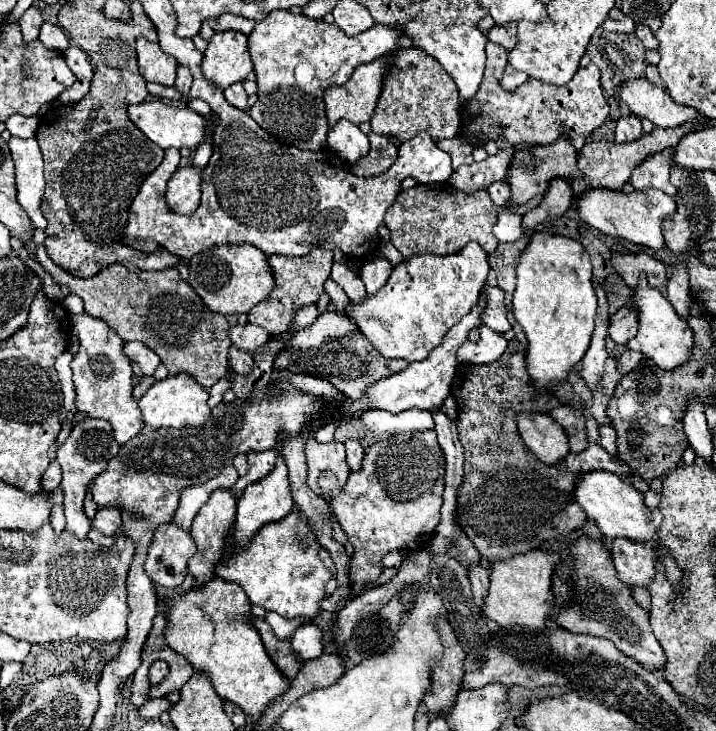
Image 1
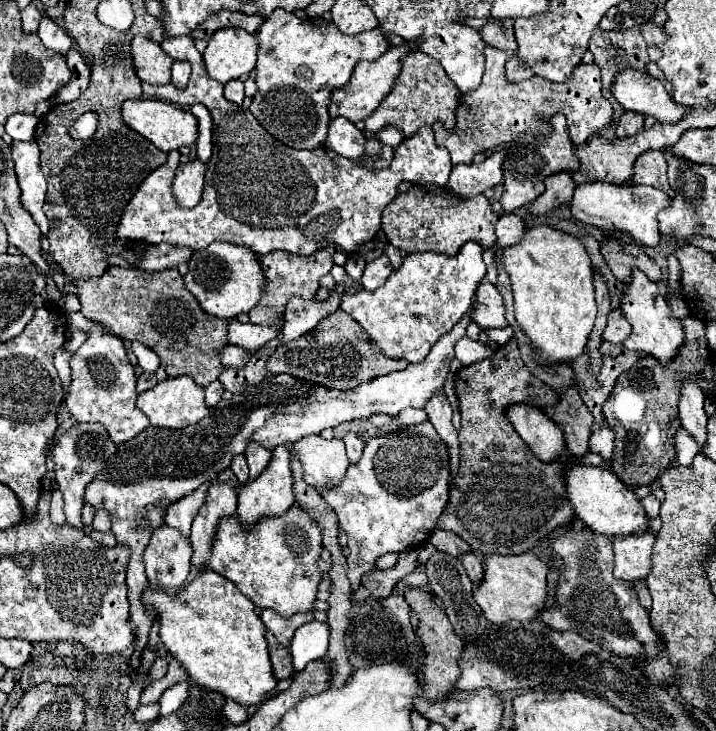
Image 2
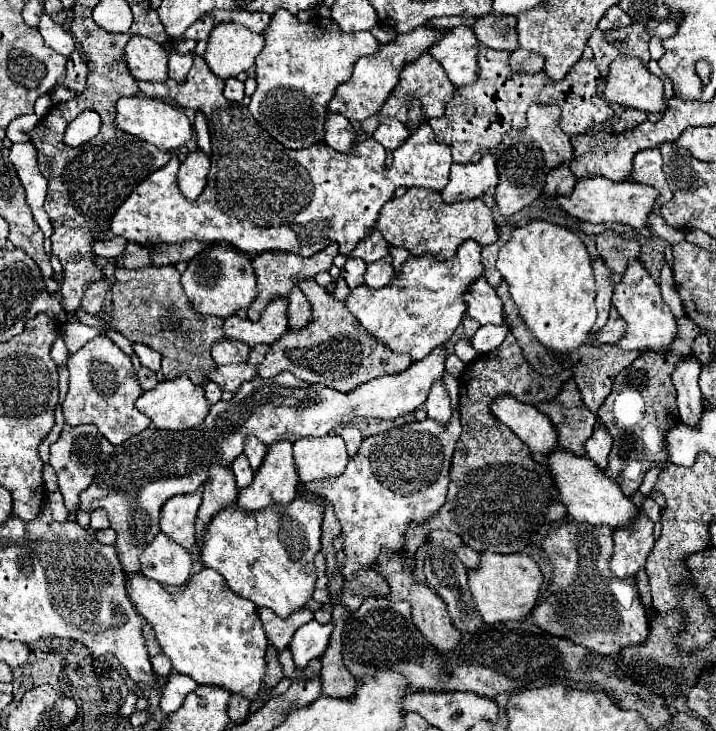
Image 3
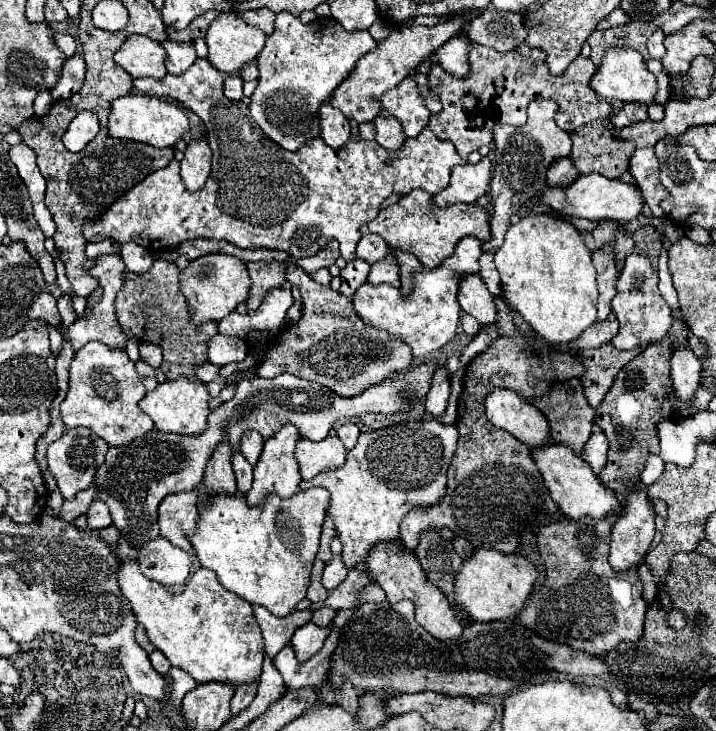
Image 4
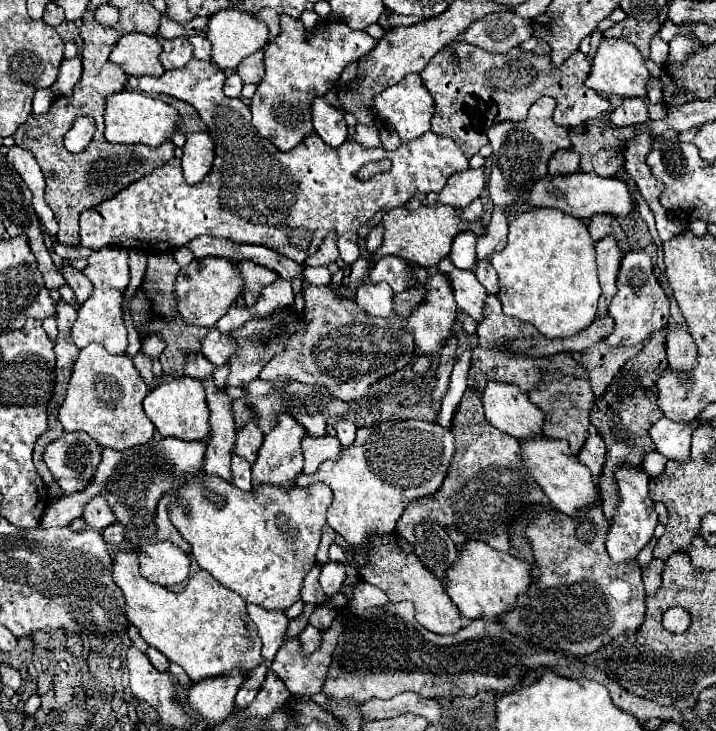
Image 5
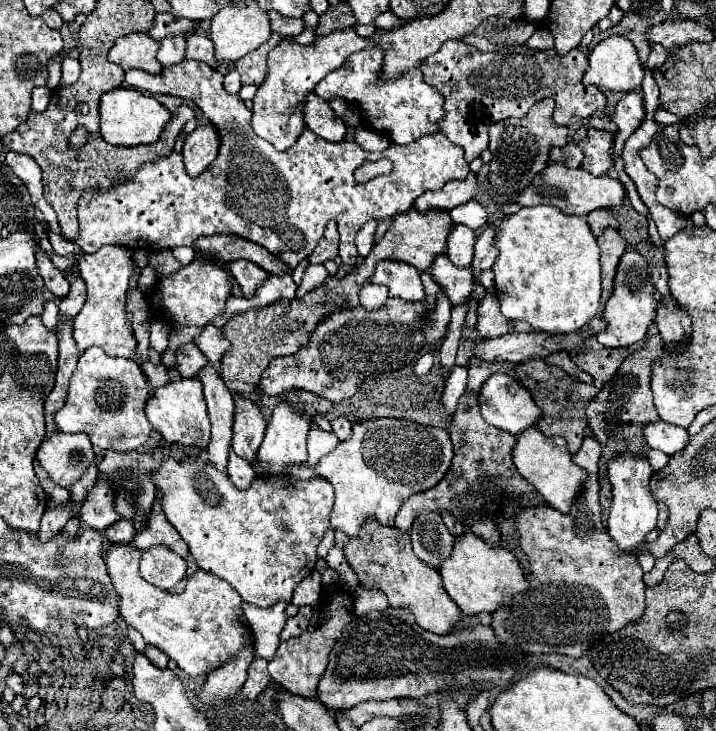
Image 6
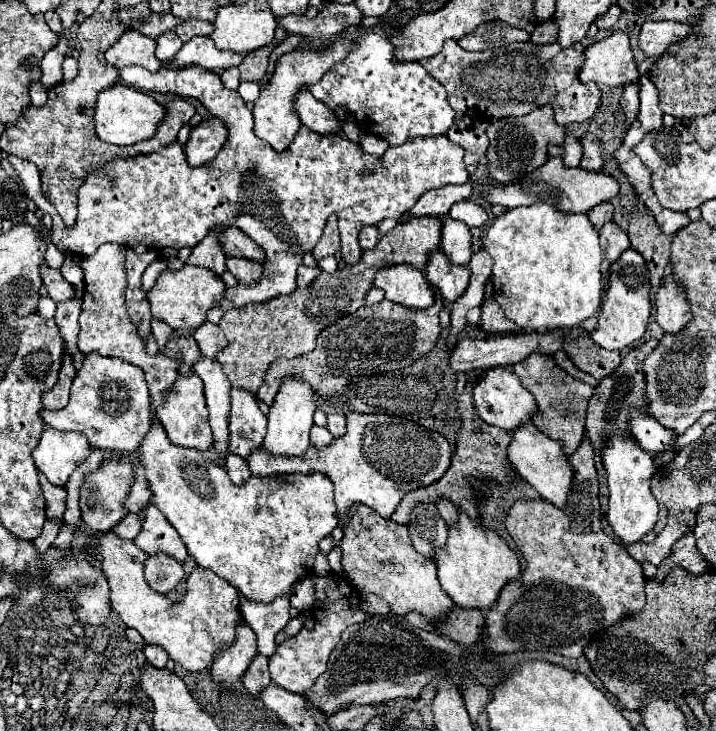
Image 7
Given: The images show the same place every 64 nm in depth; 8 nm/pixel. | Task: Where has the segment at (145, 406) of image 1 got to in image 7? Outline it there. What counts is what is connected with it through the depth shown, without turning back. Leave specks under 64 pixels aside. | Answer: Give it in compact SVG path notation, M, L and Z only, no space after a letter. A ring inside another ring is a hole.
M182 374L174 388L166 394L166 402L160 406L160 410L156 412L156 420L166 428L166 434L170 438L170 442L184 446L184 448L194 448L194 450L210 450L214 436L210 430L210 422L208 422L208 410L206 410L206 402L204 402L204 386L200 382L200 376L196 374Z

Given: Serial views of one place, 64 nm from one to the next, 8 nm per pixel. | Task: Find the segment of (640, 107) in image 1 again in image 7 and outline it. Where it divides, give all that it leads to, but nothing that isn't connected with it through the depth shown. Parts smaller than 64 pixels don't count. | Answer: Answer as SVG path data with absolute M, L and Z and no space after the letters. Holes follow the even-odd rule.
M618 30L584 50L586 62L580 68L580 82L596 82L606 86L626 86L640 78L628 36Z

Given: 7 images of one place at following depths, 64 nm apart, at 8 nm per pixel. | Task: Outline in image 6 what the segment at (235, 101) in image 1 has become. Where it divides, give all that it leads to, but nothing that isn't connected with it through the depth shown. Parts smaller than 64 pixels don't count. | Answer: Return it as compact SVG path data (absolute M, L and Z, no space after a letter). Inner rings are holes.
M230 68L226 74L224 74L224 88L226 88L226 92L228 94L238 94L240 92L240 74L234 70L234 68Z

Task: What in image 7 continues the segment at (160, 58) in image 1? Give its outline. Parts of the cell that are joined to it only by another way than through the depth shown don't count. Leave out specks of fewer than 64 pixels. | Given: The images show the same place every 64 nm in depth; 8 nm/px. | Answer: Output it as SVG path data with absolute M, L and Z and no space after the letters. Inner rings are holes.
M128 30L120 36L120 40L116 44L112 44L104 52L104 56L106 56L106 62L112 66L124 68L124 66L138 64L150 72L158 72L162 62L154 56L154 48L156 48L156 40L152 40L140 32Z

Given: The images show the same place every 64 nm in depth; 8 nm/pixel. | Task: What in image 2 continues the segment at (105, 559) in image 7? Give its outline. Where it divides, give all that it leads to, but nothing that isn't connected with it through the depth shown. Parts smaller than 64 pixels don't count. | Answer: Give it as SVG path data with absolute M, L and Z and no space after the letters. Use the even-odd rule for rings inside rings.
M204 570L174 596L150 586L142 594L142 600L146 610L156 612L156 620L160 624L160 640L164 642L166 650L198 686L220 692L226 698L232 698L244 706L262 704L268 692L276 688L278 680L274 678L270 658L266 654L266 626L256 614L256 606L230 580L224 580L212 570Z

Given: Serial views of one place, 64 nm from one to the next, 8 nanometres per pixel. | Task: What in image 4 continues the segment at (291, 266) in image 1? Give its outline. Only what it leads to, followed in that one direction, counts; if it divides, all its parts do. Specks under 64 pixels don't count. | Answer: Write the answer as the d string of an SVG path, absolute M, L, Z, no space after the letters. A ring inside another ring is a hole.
M330 240L330 242L326 244L326 248L322 248L316 256L312 256L312 258L302 258L302 260L294 260L294 262L300 264L300 266L310 274L310 272L314 272L314 270L332 266L338 256L340 256L340 252L338 252L338 242L336 242L336 240ZM246 262L246 268L252 280L246 306L248 312L254 312L270 288L286 282L286 272L280 262Z

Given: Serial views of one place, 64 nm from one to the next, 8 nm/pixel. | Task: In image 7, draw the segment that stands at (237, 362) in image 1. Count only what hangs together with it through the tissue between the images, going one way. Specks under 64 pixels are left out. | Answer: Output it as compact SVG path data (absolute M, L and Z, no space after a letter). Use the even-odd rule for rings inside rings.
M208 320L196 330L194 338L200 346L200 352L208 358L216 358L218 350L222 350L222 346L226 346L226 338L224 338L222 330L216 324L208 322Z

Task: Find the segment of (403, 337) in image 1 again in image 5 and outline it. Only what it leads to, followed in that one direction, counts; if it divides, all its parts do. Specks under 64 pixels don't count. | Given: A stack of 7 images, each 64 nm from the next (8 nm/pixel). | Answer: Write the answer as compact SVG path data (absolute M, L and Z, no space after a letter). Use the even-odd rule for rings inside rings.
M470 230L456 234L448 256L454 266L462 270L472 270L476 266L476 234ZM442 274L430 276L426 300L408 318L408 332L414 334L418 352L432 354L444 346L456 320L456 310L448 278ZM362 284L356 290L356 304L370 316L390 318L392 312L392 288L388 284Z

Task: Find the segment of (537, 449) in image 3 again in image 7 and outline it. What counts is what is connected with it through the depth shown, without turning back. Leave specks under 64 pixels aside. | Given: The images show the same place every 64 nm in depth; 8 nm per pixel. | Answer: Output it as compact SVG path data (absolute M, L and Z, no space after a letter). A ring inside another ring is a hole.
M494 366L480 374L480 378L476 380L474 390L472 390L472 400L474 400L474 408L476 408L478 416L486 424L502 428L502 430L518 428L522 422L528 422L536 410L536 402L534 402L532 394L522 386L520 378L516 378L516 374L504 366Z

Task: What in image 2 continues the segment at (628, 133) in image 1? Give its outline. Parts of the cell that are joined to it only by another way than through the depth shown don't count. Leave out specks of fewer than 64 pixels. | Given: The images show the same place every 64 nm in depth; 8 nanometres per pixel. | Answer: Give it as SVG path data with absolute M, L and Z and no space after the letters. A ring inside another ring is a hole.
M624 112L618 126L616 126L616 136L624 138L624 136L632 136L636 132L640 132L644 126L644 116L642 114L632 114L632 112Z

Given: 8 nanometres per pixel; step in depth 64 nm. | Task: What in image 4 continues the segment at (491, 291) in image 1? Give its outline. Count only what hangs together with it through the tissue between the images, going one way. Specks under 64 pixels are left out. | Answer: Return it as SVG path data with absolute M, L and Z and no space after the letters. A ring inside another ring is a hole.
M478 274L462 276L462 282L458 286L458 304L480 324L492 324L496 320L494 298Z

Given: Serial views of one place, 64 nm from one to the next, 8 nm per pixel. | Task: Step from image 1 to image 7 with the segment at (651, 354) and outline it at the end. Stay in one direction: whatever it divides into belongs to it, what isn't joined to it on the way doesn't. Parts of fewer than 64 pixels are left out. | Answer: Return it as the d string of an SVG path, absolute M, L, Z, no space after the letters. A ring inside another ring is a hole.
M628 248L620 256L620 260L610 266L608 288L604 292L602 308L596 318L598 326L590 332L590 338L606 350L622 350L624 346L630 346L644 336L650 318L650 282L646 278L646 260L640 252Z

